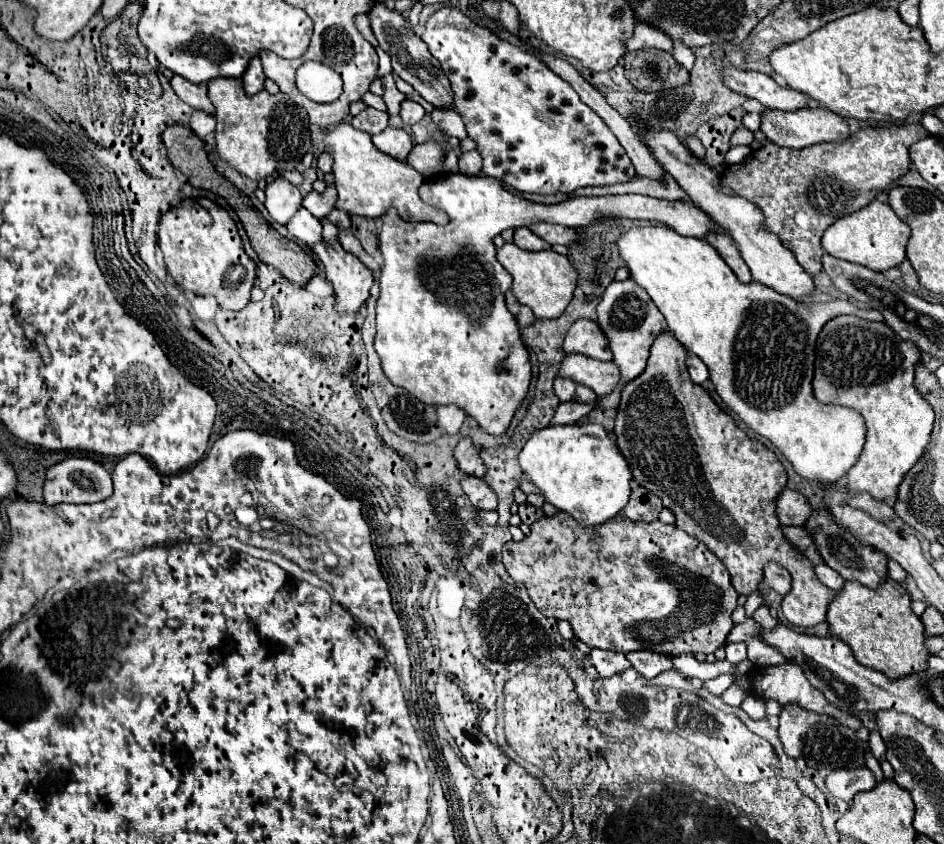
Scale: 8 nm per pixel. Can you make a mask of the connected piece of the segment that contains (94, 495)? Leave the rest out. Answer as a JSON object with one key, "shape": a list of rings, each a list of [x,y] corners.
{"shape":[[[67,458],[47,470],[45,486],[45,504],[55,506],[55,504],[91,504],[91,502],[103,502],[113,494],[113,482],[111,474],[95,460],[91,458]]]}

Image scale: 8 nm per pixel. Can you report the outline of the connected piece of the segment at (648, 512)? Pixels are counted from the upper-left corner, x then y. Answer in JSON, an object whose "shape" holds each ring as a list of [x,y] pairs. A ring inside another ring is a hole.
{"shape":[[[635,484],[631,498],[623,508],[623,514],[633,522],[655,522],[661,510],[663,510],[661,500],[643,486]]]}

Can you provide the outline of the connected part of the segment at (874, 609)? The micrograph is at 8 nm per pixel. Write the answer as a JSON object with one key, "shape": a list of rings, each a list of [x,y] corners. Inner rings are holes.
{"shape":[[[885,578],[879,588],[871,590],[859,582],[845,582],[829,604],[827,618],[831,636],[851,646],[859,664],[883,672],[891,678],[901,678],[921,668],[927,668],[927,648],[923,646],[923,622],[911,610],[911,598],[905,588]]]}

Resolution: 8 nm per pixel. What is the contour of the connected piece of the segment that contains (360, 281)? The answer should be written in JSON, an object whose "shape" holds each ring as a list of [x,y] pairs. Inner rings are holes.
{"shape":[[[319,242],[311,246],[311,250],[319,256],[325,266],[325,276],[335,290],[335,312],[339,314],[355,314],[367,302],[369,290],[373,286],[371,270],[365,264],[345,252],[339,242],[327,244]]]}

